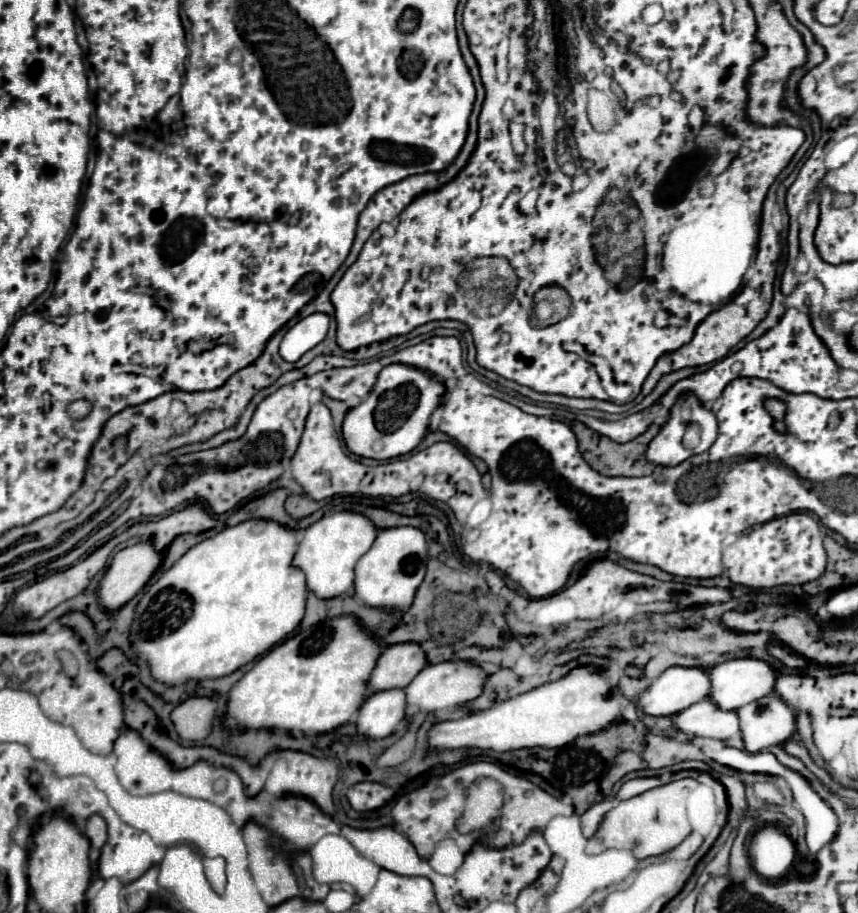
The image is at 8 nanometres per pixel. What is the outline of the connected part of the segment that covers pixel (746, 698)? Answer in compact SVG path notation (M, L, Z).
M734 658L726 660L710 670L710 700L716 702L722 710L738 710L754 700L760 700L762 696L774 692L774 682L776 682L776 672L774 668L758 658Z

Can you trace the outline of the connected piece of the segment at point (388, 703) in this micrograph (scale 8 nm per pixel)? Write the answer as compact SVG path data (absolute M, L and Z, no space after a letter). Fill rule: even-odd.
M380 690L378 694L370 694L364 704L360 706L358 718L356 718L356 728L360 734L368 738L386 738L390 736L398 724L406 716L406 694L404 690Z

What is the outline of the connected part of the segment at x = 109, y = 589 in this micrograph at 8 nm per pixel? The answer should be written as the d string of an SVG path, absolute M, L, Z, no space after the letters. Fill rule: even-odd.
M146 540L146 542L136 542L132 546L126 546L122 548L114 558L112 558L112 564L110 568L106 570L106 576L104 580L100 582L100 590L98 590L98 596L100 596L100 602L106 610L118 610L120 606L124 606L128 600L132 600L142 588L144 584L150 580L150 576L156 572L156 568L162 564L162 558L164 558L164 552L156 550L156 546Z

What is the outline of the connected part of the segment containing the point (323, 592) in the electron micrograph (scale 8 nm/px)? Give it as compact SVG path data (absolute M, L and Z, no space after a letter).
M334 512L322 516L318 522L314 522L302 532L300 546L294 556L294 566L304 570L306 584L318 598L348 594L354 586L354 564L366 550L370 550L376 534L378 530L374 522L362 514Z

